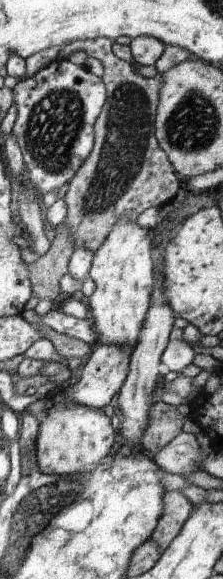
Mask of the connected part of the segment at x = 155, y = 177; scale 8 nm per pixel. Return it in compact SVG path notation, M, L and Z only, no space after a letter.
M106 37L75 40L63 47L56 60L68 60L71 53L83 51L88 57L99 59L105 68L101 79L106 86L107 98L94 128L95 142L92 153L61 193L67 204L64 227L70 232L68 237L74 251L84 248L93 254L101 248L120 220L137 222L139 215L145 210L151 207L163 208L175 198L180 197L184 189L184 180L179 181L178 173L159 146L155 136L156 110L164 81L160 74L155 78L143 78L139 73L135 73L128 62L118 59L113 53L114 43L115 40Z

